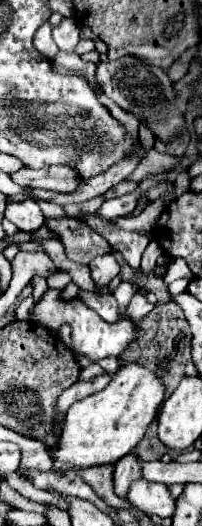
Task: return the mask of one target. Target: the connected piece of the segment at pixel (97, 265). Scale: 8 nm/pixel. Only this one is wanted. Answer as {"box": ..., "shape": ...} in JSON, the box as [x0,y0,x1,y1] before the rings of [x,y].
{"box":[90,254,120,288],"shape":[[[112,254],[106,256],[98,256],[96,260],[90,262],[90,272],[92,272],[92,280],[98,288],[104,288],[112,282],[114,276],[118,276],[120,266],[116,262],[116,258]]]}

